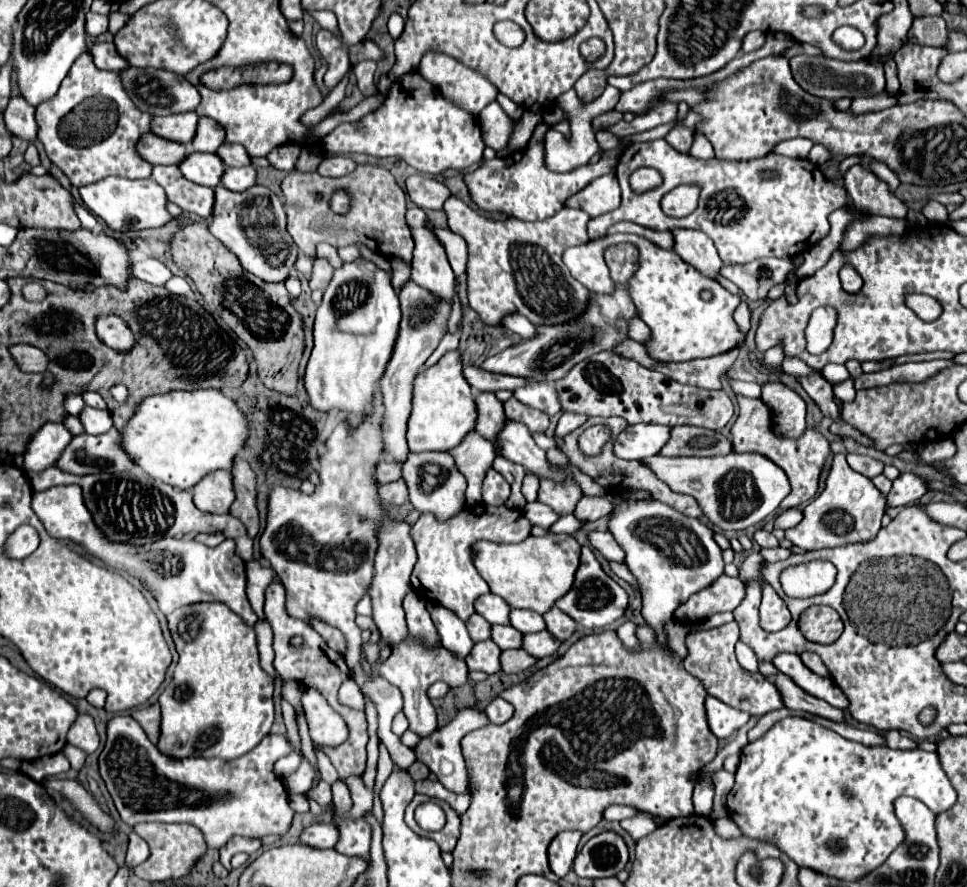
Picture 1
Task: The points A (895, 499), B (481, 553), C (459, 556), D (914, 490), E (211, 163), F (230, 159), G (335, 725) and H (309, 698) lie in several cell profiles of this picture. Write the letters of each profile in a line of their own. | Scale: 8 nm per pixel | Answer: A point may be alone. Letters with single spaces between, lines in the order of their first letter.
A D
B
C
E
F
G H

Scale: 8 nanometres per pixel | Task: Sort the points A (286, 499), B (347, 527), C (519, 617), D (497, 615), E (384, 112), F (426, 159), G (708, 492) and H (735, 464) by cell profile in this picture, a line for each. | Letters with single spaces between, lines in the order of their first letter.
A B
C
D
E F
G H

